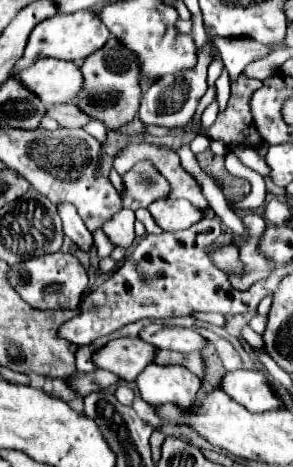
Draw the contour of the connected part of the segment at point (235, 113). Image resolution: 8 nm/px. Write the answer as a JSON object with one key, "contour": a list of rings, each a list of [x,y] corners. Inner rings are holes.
{"contour":[[[239,75],[239,79],[231,83],[231,97],[225,113],[217,117],[217,121],[207,131],[207,135],[213,139],[221,139],[227,147],[231,147],[231,143],[233,145],[261,143],[261,137],[253,125],[251,113],[247,111],[251,95],[259,87],[261,87],[259,79],[249,79],[245,75]]]}

